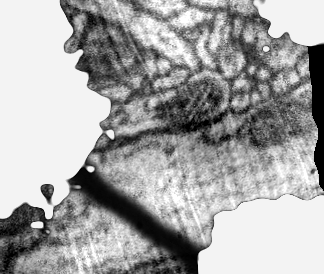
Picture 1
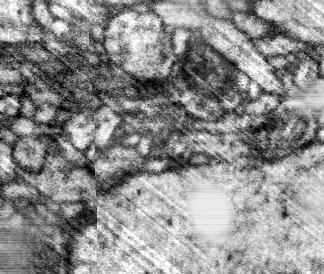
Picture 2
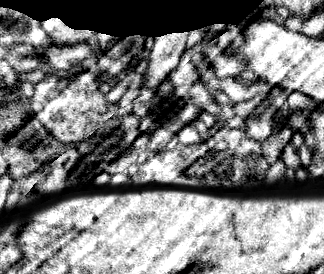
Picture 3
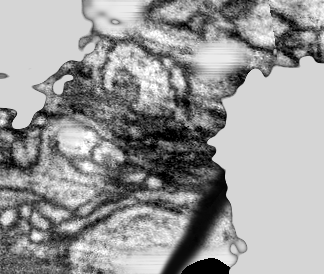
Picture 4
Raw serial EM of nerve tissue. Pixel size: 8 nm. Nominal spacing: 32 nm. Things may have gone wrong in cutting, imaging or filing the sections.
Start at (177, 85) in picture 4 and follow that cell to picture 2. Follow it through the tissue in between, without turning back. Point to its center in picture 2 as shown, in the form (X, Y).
(181, 39)

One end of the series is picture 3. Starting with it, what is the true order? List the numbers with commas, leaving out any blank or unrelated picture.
3, 2, 1, 4

